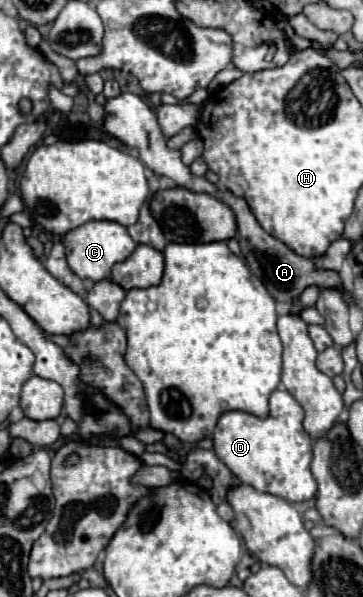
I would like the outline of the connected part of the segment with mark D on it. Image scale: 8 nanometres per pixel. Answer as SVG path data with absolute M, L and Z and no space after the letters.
M277 389L271 393L269 399L269 407L271 413L267 419L259 419L251 413L243 413L243 411L229 411L225 415L221 415L221 419L217 421L215 433L213 433L213 451L215 455L229 467L229 471L245 485L251 485L253 489L257 489L259 493L269 493L275 497L281 497L285 501L307 501L311 497L315 497L317 493L317 481L311 473L311 437L309 433L303 429L303 407L285 391L285 389Z

